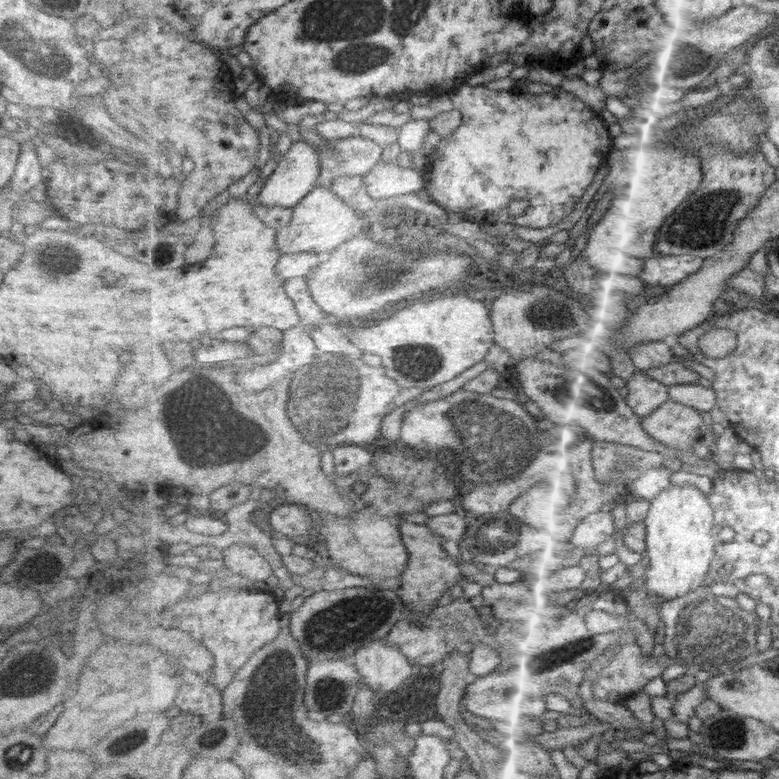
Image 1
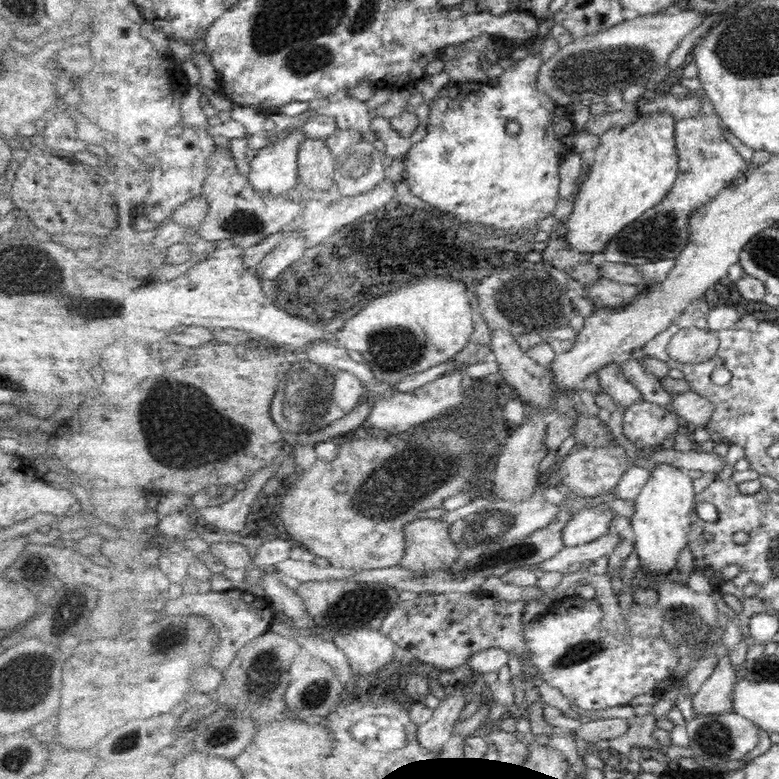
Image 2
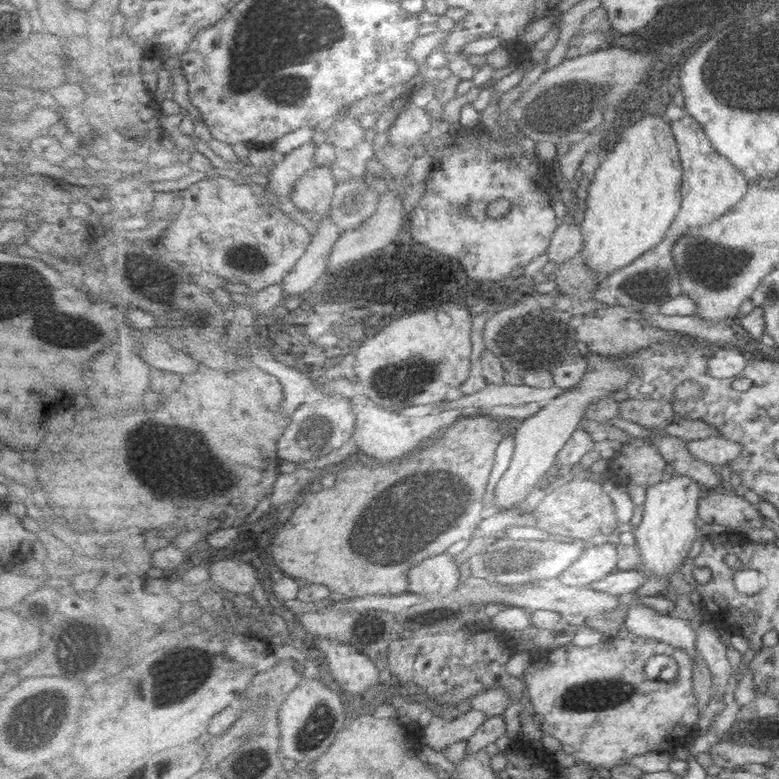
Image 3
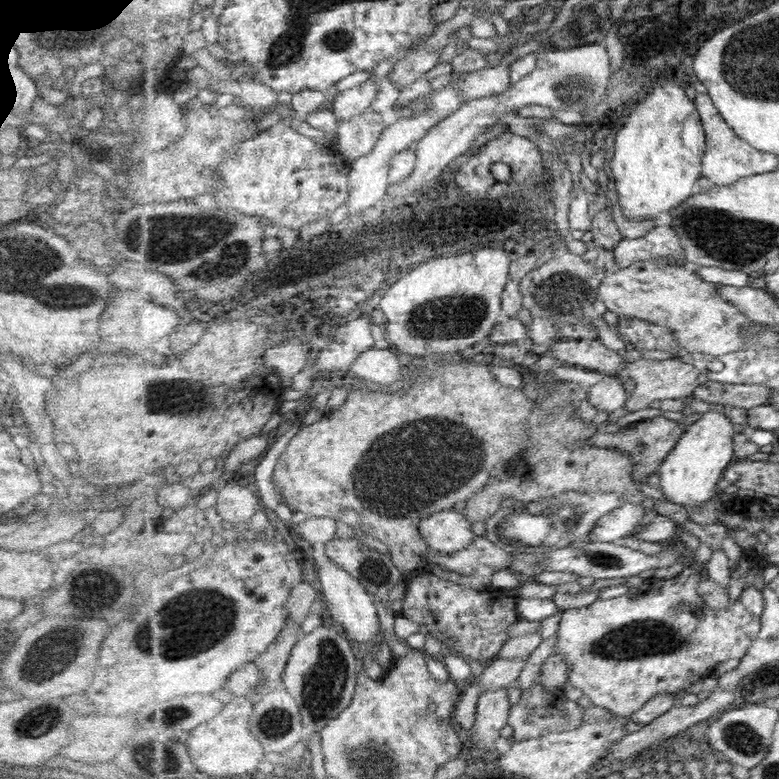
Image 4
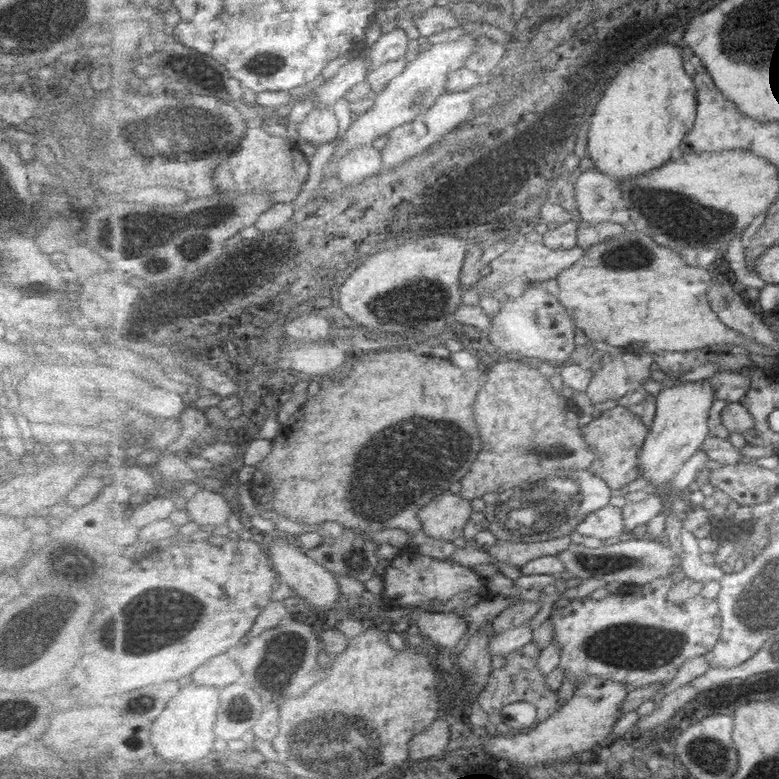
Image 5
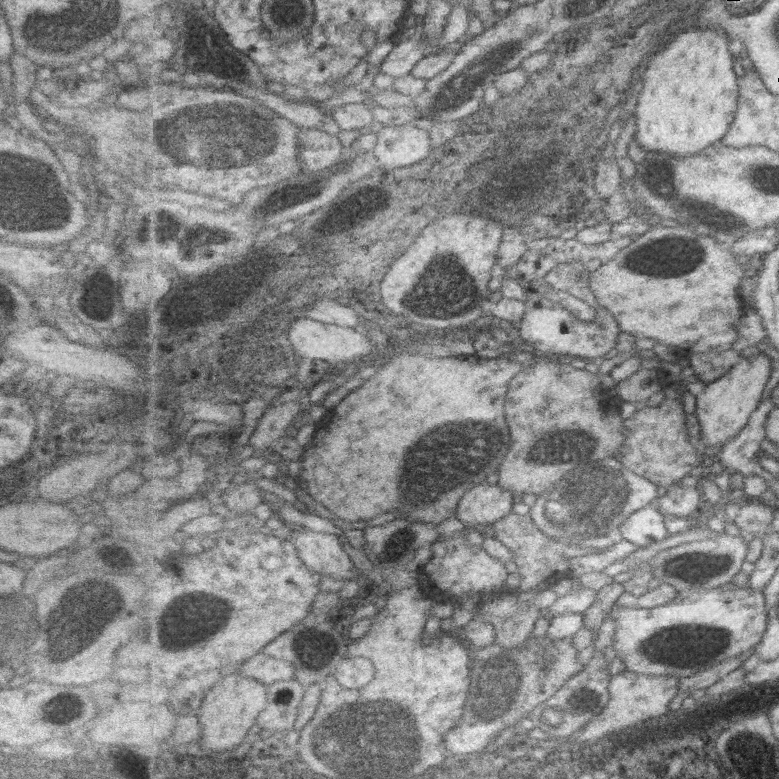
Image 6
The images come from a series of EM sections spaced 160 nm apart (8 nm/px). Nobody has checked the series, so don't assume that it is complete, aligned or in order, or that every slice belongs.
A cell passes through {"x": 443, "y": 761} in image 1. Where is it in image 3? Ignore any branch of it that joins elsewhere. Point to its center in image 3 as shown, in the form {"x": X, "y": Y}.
{"x": 441, "y": 734}

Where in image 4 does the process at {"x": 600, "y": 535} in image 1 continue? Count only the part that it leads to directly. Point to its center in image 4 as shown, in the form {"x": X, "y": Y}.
{"x": 619, "y": 525}

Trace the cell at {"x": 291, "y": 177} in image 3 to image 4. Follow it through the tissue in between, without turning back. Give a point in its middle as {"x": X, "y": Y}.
{"x": 352, "y": 103}

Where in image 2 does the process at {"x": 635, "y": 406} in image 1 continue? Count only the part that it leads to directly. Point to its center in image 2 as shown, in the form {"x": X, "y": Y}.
{"x": 614, "y": 383}

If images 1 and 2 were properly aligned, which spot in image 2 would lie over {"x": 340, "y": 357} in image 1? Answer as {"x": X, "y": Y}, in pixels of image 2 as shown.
{"x": 319, "y": 358}

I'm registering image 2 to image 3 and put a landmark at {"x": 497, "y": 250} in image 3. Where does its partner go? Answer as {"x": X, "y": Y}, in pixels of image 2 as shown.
{"x": 497, "y": 211}

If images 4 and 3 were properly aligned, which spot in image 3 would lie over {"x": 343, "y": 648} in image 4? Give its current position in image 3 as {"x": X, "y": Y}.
{"x": 331, "y": 686}

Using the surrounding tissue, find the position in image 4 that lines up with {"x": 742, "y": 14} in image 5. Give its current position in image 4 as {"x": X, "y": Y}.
{"x": 748, "y": 36}

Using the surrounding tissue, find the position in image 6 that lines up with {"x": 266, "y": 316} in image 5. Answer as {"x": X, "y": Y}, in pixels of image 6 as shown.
{"x": 302, "y": 316}

